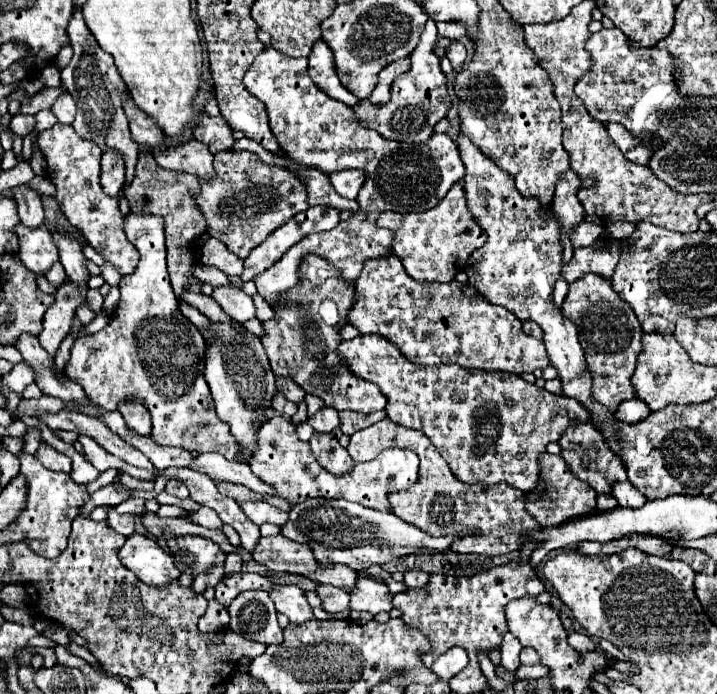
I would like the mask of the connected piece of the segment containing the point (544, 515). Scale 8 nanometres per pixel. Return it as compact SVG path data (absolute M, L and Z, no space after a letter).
M541 453L539 455L539 481L535 485L535 489L531 489L527 493L527 505L525 511L541 525L541 527L555 527L567 519L579 517L579 515L589 515L595 511L595 503L597 503L597 493L587 487L587 483L579 481L575 475L569 473L567 465L563 463L563 457L559 455L549 455L549 453Z

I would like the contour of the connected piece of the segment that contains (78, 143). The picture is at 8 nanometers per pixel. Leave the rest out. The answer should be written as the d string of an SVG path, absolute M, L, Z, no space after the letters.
M53 125L51 129L39 133L39 149L45 155L47 161L47 177L53 181L53 185L57 187L57 203L61 207L61 211L65 213L65 217L69 219L69 223L79 229L83 233L83 237L91 243L91 247L113 267L117 267L117 271L125 277L129 273L135 271L137 263L139 263L139 251L127 241L125 233L123 233L123 217L119 213L119 203L117 199L103 195L103 189L99 185L99 161L101 161L101 151L99 147L95 147L95 143L79 139L79 135L75 135L71 125Z

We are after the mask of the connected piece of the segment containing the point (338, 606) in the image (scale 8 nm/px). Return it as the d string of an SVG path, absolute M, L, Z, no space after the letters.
M317 585L315 593L321 599L321 605L327 613L337 613L349 607L349 595L345 589L333 587L333 585Z

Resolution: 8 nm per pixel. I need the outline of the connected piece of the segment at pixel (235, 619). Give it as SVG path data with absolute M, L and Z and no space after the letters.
M243 591L227 607L231 631L265 645L283 643L283 629L267 591Z

